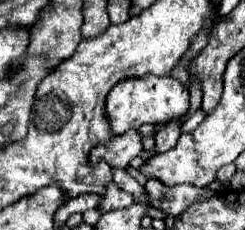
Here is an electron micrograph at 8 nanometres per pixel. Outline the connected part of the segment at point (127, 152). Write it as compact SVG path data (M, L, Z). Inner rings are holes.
M138 130L124 132L122 136L112 136L106 144L98 144L90 152L90 160L98 162L104 158L110 166L128 168L130 160L142 152L142 136Z

